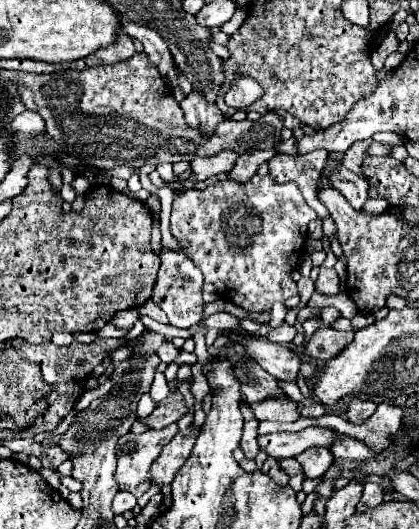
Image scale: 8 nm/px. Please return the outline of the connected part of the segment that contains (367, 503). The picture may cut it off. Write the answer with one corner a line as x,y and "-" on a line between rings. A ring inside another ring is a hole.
376,483
366,484
362,497
356,507
356,512
361,513
373,509
384,501
384,492

